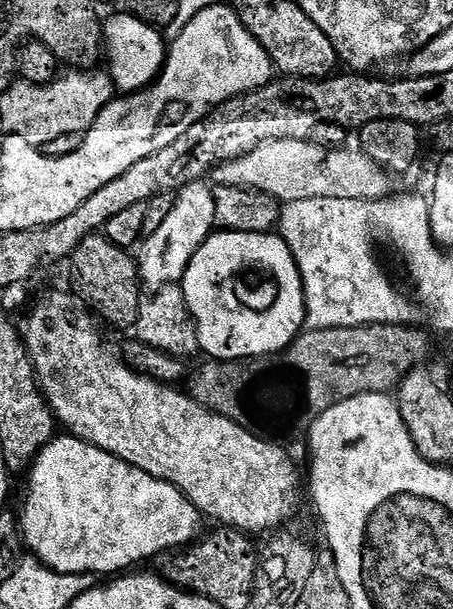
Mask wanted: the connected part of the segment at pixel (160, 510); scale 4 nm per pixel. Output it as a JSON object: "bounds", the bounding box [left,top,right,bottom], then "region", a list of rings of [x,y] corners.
{"bounds":[20,435,204,575],"region":[[[62,435],[55,436],[54,440],[45,445],[37,457],[35,457],[33,465],[31,465],[28,470],[30,486],[26,489],[26,502],[22,505],[22,513],[20,512],[20,528],[25,548],[29,550],[41,564],[45,565],[52,572],[58,573],[83,573],[93,575],[114,573],[110,575],[118,575],[123,571],[133,570],[135,567],[138,567],[133,567],[133,565],[138,565],[141,561],[148,560],[149,557],[151,560],[157,558],[158,554],[166,553],[170,549],[183,548],[191,544],[191,542],[199,536],[198,528],[204,524],[204,518],[202,514],[199,513],[198,508],[196,508],[175,485],[170,485],[167,481],[156,479],[152,475],[148,475],[144,471],[140,471],[136,467],[124,463],[116,455],[112,455],[100,447],[91,445],[89,441],[82,441],[79,437],[73,435],[65,436],[66,437],[62,437]]]}

